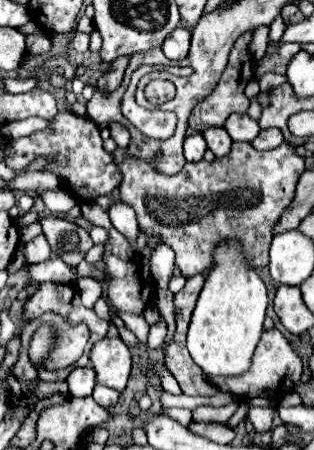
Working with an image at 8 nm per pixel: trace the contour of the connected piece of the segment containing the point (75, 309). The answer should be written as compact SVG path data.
M42 283L40 289L28 299L26 307L24 307L24 321L34 319L46 311L56 311L62 317L66 317L72 325L84 321L90 327L90 339L86 345L84 355L66 369L58 369L62 375L68 375L68 371L72 371L76 365L88 365L88 351L92 349L92 345L100 339L106 337L108 331L108 321L98 319L98 315L94 313L94 309L86 309L80 303L80 293L76 287L72 285L56 285L56 283Z

